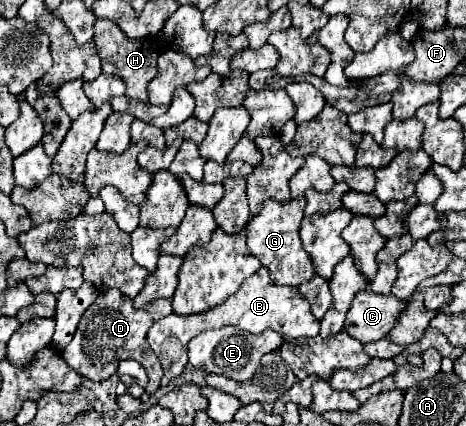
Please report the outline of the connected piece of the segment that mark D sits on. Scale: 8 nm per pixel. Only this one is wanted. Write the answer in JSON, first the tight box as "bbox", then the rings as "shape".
{"bbox":[62,290,174,394],"shape":[[[118,290],[102,292],[96,298],[96,302],[84,312],[72,342],[62,352],[62,358],[78,374],[82,374],[84,378],[96,380],[96,382],[102,382],[102,366],[116,364],[116,362],[126,360],[126,358],[136,360],[136,362],[140,362],[146,368],[148,378],[150,378],[150,382],[146,386],[146,392],[154,394],[158,390],[158,386],[160,386],[162,366],[158,364],[158,358],[154,356],[154,352],[150,352],[150,346],[148,346],[148,340],[146,340],[146,332],[150,330],[150,326],[154,322],[158,322],[160,318],[164,318],[164,316],[168,316],[172,312],[174,312],[172,310],[172,300],[166,300],[166,298],[154,300],[150,304],[146,304],[146,308],[134,310],[132,300],[122,296]]]}

